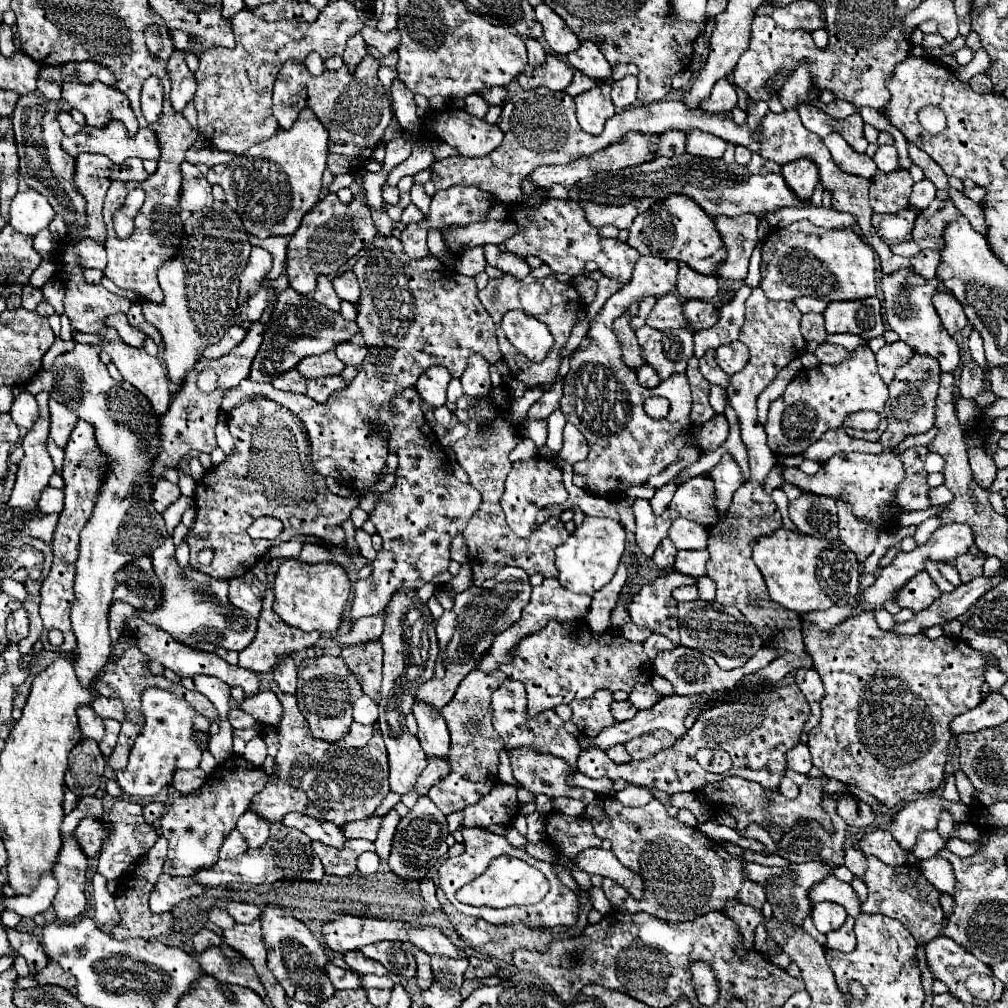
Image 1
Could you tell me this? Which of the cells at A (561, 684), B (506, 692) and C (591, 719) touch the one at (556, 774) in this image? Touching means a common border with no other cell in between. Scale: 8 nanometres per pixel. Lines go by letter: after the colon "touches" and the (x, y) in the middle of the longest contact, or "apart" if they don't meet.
A: apart
B: touches (545, 751)
C: apart

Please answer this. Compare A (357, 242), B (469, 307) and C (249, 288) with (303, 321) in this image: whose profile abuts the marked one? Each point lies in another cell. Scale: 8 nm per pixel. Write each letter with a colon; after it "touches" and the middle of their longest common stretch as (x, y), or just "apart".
A: touches (299, 293)
B: touches (258, 381)
C: apart

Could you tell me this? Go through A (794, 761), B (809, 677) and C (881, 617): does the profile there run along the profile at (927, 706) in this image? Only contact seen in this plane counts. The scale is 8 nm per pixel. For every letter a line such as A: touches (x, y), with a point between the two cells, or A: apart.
A: touches (809, 753)
B: touches (821, 698)
C: touches (877, 624)

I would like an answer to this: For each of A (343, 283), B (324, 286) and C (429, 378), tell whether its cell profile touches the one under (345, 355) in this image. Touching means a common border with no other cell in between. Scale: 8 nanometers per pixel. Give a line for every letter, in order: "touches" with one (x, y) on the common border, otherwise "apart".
A: apart
B: apart
C: apart

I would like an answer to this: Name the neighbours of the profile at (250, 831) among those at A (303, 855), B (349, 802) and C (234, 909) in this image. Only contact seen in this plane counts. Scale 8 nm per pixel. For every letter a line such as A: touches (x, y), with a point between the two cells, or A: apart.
A: touches (265, 840)
B: touches (260, 815)
C: apart

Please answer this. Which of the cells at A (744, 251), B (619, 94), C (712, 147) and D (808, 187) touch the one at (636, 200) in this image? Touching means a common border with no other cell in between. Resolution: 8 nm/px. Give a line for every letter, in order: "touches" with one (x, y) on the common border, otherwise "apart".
A: touches (735, 216)
B: apart
C: touches (702, 156)
D: touches (793, 192)

